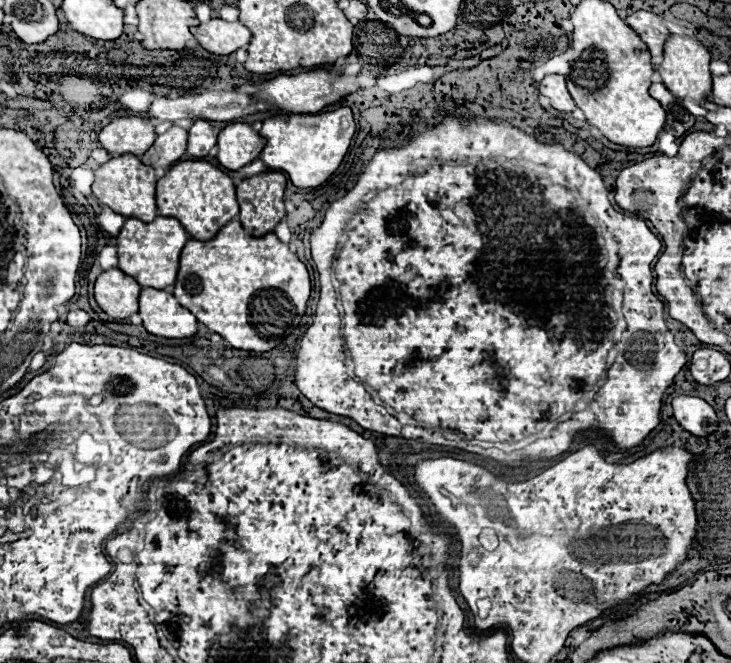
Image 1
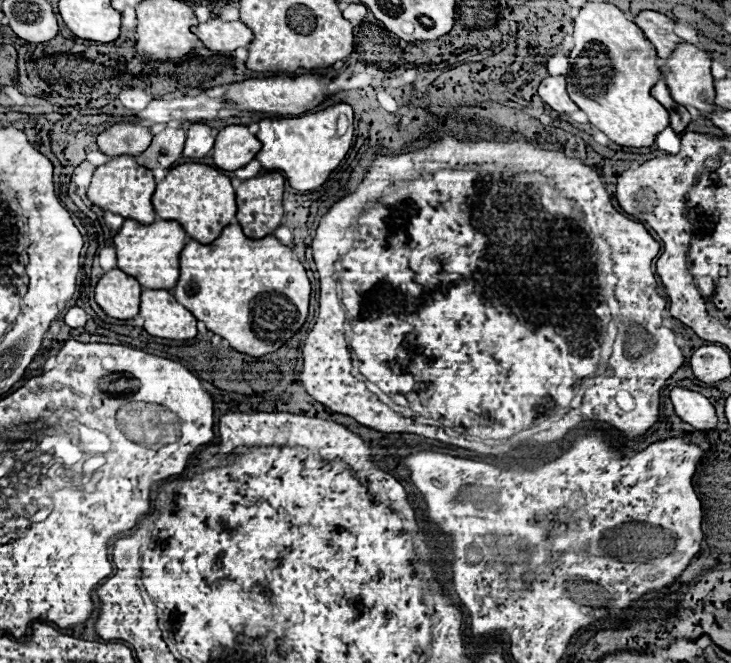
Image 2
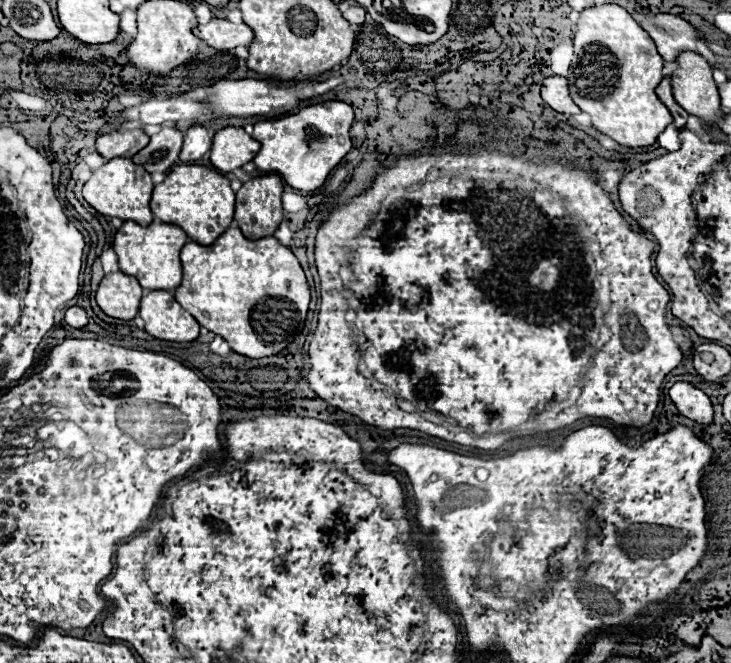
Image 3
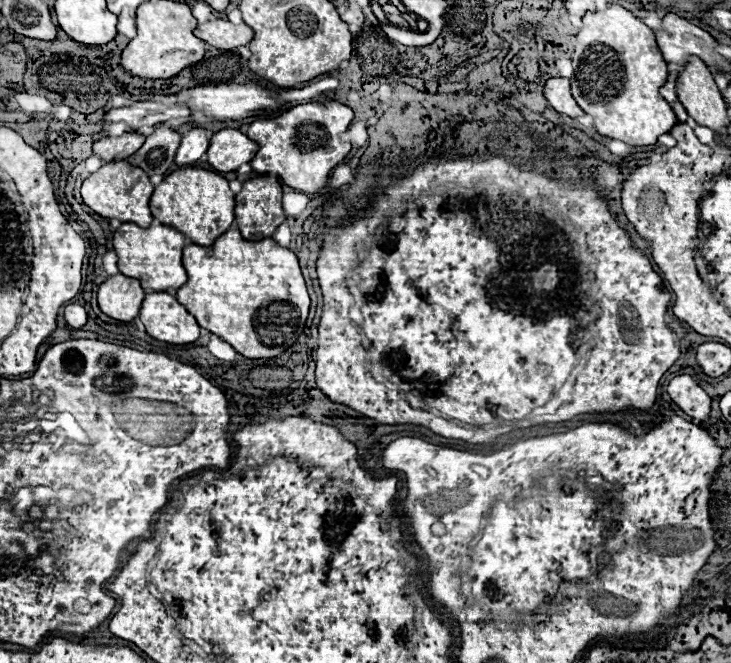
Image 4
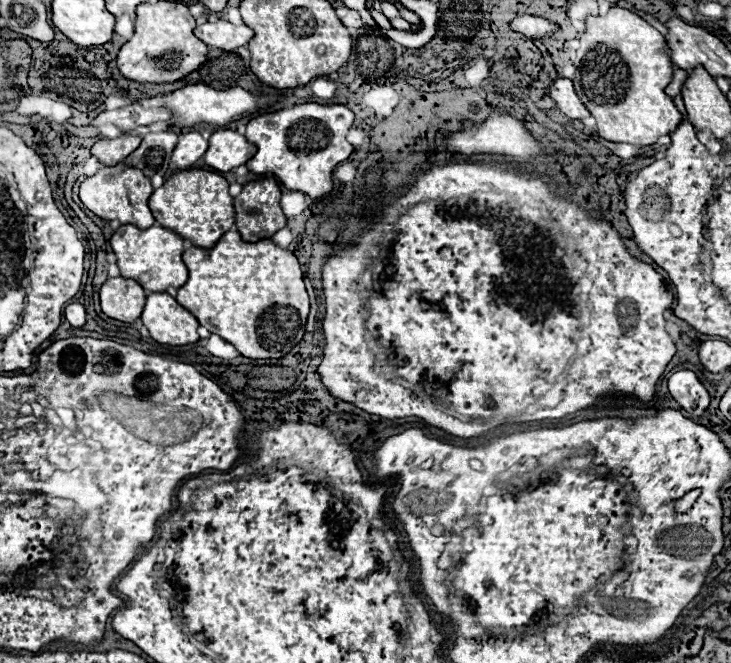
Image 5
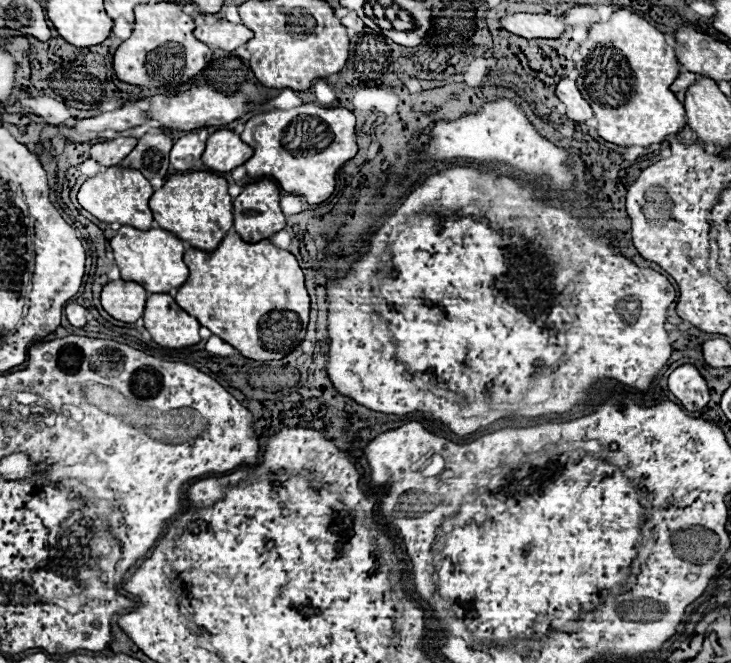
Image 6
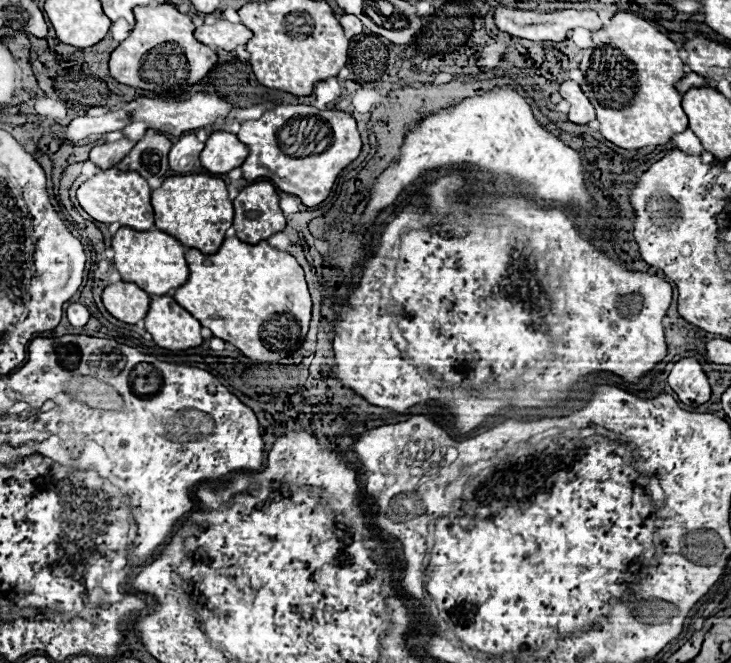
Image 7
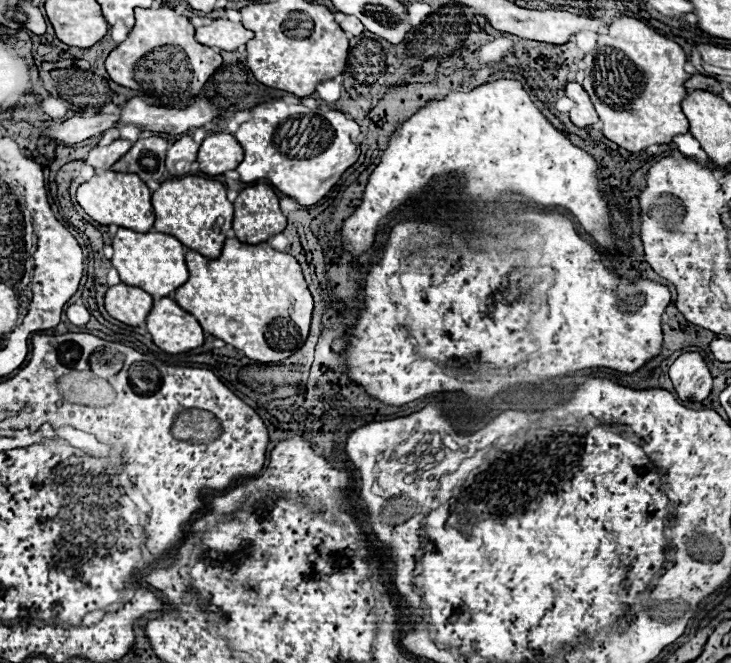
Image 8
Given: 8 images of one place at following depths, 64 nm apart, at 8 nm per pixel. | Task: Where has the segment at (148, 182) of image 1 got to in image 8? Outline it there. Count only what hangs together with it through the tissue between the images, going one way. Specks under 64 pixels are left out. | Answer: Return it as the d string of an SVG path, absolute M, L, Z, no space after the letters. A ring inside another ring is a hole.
M112 170L80 184L80 188L76 192L78 204L96 222L100 222L104 226L116 224L122 228L130 228L134 232L148 232L154 226L154 210L150 204L150 196L152 196L152 192L138 178L138 174L118 174Z

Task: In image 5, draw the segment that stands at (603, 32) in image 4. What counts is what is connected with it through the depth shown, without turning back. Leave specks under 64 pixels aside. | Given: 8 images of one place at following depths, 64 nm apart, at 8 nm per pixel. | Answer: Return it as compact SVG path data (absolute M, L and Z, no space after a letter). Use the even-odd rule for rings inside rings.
M614 6L614 8L610 8L610 12L608 12L606 16L598 16L598 18L590 16L590 18L586 20L586 32L584 32L584 36L580 38L580 48L576 50L576 62L574 62L574 64L576 64L576 76L572 78L572 82L574 82L576 94L578 94L578 98L586 104L586 108L590 110L590 114L596 118L596 130L598 130L598 134L600 134L604 140L610 140L610 142L626 142L626 144L636 144L636 146L650 146L650 144L656 144L658 138L674 132L674 130L682 124L682 114L678 112L678 108L674 106L674 102L664 94L664 86L670 84L672 72L674 72L674 64L670 62L670 50L668 50L668 46L666 46L666 40L664 40L664 36L662 36L656 28L652 28L646 20L642 20L642 18L636 16L636 14L632 14L630 10L624 10L624 8Z

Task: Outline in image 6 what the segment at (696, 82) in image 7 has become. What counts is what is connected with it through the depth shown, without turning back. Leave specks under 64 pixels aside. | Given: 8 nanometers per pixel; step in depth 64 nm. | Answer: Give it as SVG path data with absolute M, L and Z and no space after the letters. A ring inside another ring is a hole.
M682 72L676 80L674 80L674 84L670 86L672 88L672 92L676 94L676 98L678 100L684 100L684 94L686 94L686 88L690 86L690 84L694 84L698 80L698 76L696 74L690 74L690 72Z

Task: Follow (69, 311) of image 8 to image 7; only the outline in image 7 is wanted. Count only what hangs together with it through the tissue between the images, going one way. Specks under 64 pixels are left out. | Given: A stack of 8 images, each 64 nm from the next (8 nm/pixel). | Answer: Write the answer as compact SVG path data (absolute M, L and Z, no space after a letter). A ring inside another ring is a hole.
M70 304L68 310L66 310L66 316L68 316L68 320L70 320L72 326L82 328L82 326L88 322L90 312L88 312L88 308L82 306L82 304Z

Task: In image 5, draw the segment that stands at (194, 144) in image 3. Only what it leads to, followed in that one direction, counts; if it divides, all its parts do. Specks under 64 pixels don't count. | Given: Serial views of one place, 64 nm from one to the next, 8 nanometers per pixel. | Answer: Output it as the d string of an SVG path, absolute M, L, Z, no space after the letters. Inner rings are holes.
M190 130L180 136L170 160L176 164L178 170L186 170L204 156L206 148L208 148L208 140L204 140L198 130Z

